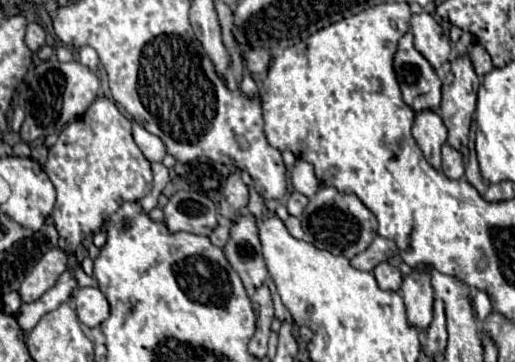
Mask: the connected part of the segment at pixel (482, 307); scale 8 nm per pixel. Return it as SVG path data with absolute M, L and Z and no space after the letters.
M477 291L475 293L475 311L477 311L477 317L479 317L479 321L483 321L489 313L491 313L491 299L487 297L487 293L483 293L483 291Z

